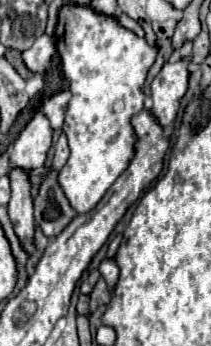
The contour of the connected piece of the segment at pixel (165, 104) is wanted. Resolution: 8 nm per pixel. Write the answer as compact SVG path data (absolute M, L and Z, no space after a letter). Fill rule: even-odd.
M190 57L178 59L176 63L166 61L162 71L152 81L152 99L154 99L152 113L164 125L166 133L168 133L168 129L172 129L172 123L180 109L180 101L182 101L184 93L188 91L190 61L192 61Z

